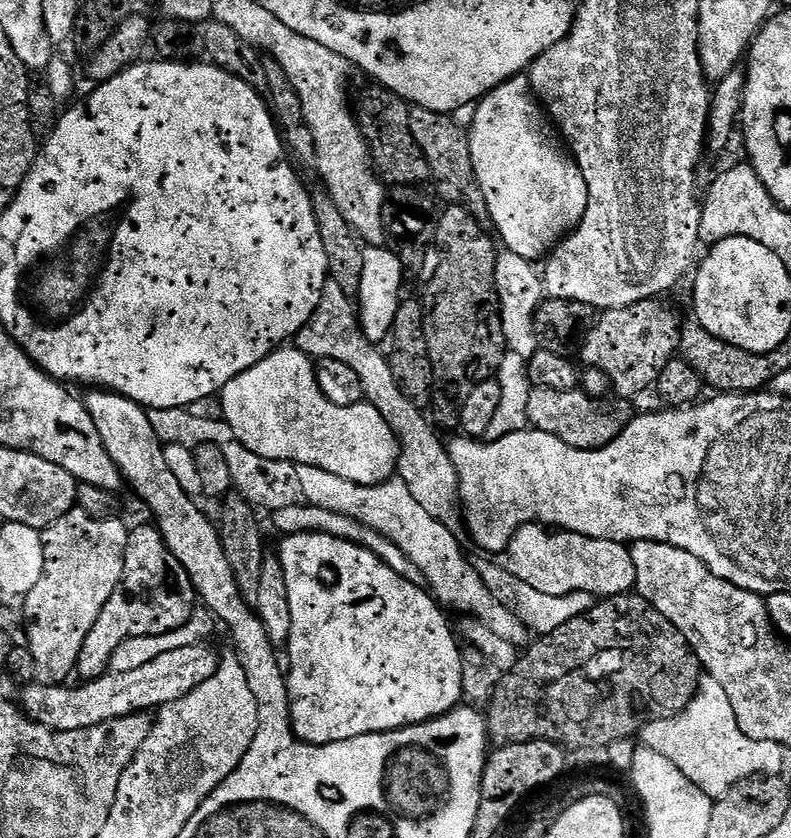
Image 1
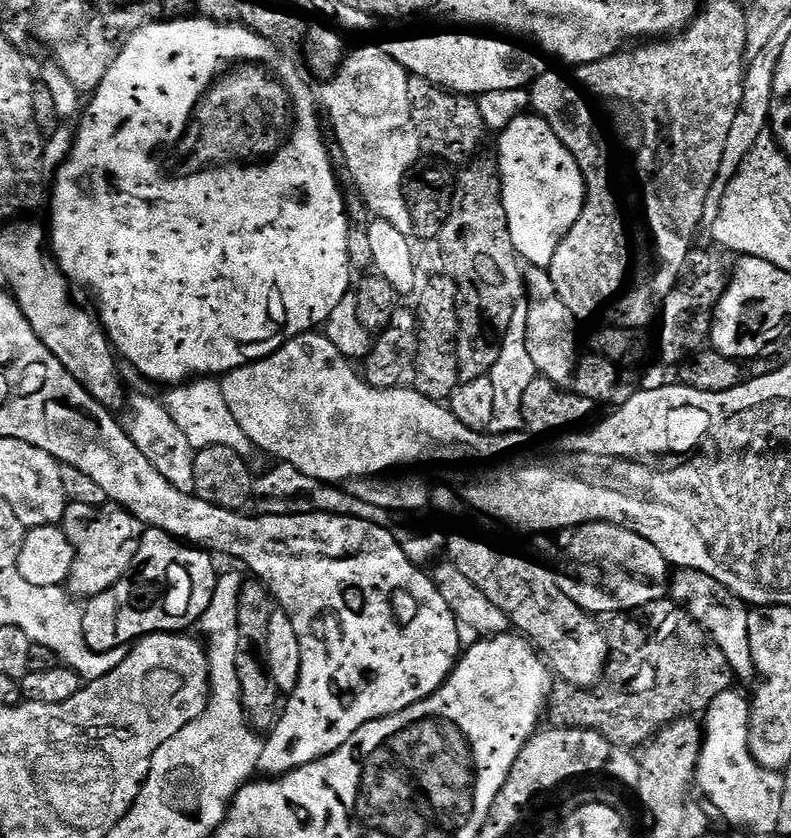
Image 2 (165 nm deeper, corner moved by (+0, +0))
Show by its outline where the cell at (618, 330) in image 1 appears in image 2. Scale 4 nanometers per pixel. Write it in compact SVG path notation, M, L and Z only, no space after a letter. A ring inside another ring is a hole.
M693 247L688 254L688 263L682 279L676 287L663 297L658 308L658 324L660 320L660 337L654 344L660 347L660 356L668 364L679 365L681 361L701 351L709 343L712 335L712 322L716 304L728 288L730 268L719 249Z

